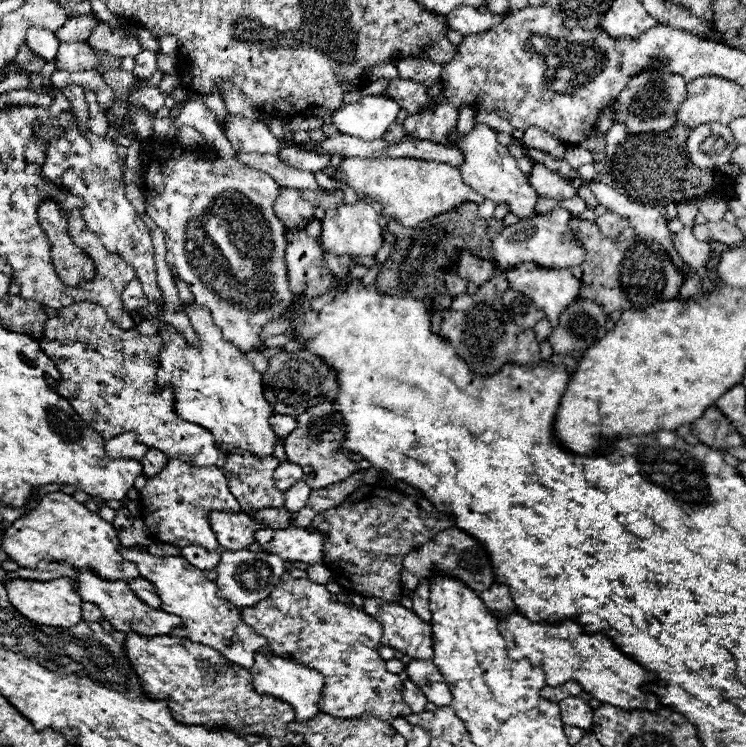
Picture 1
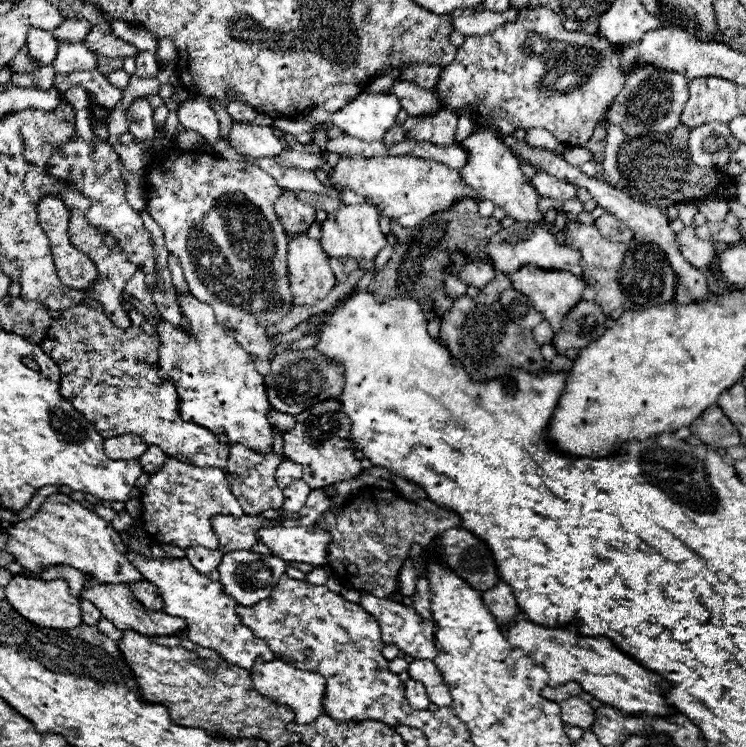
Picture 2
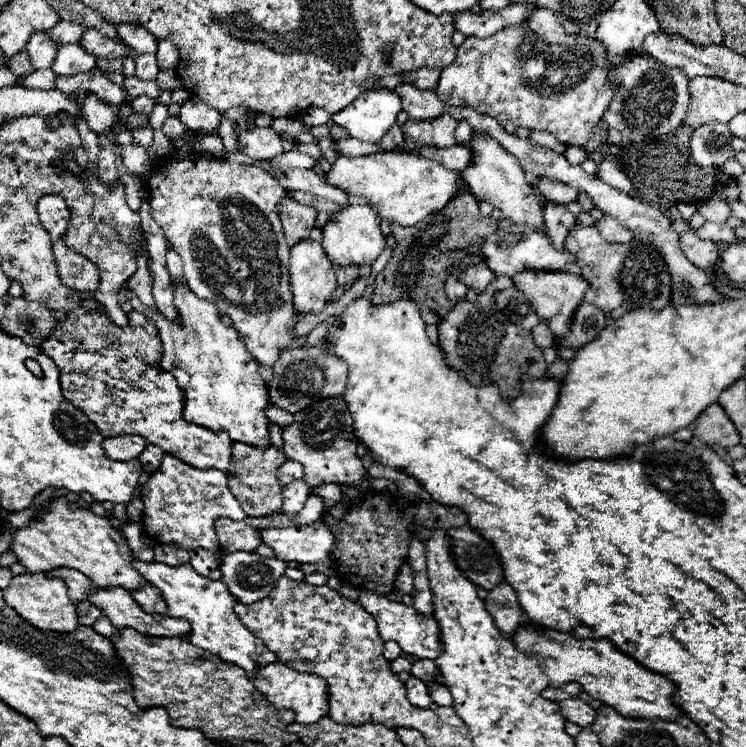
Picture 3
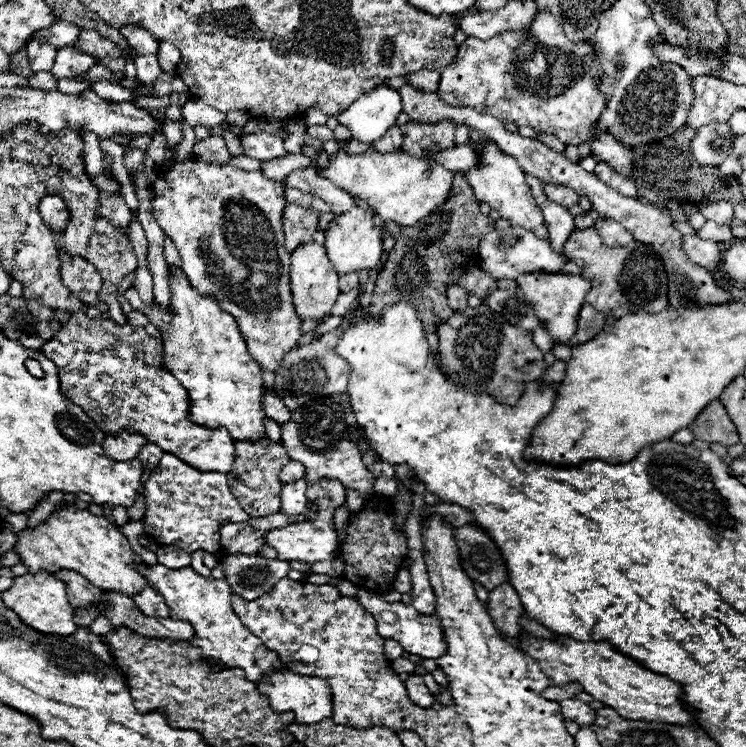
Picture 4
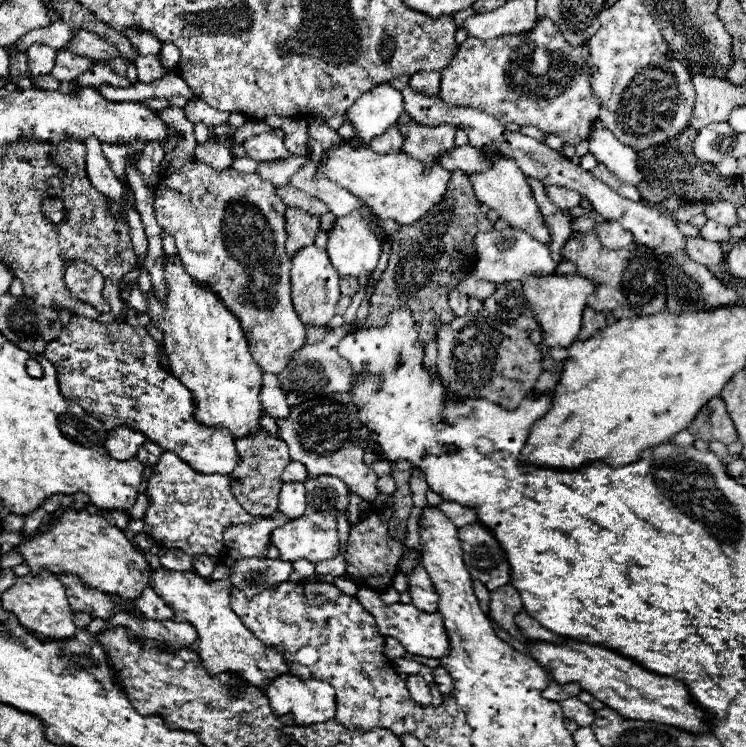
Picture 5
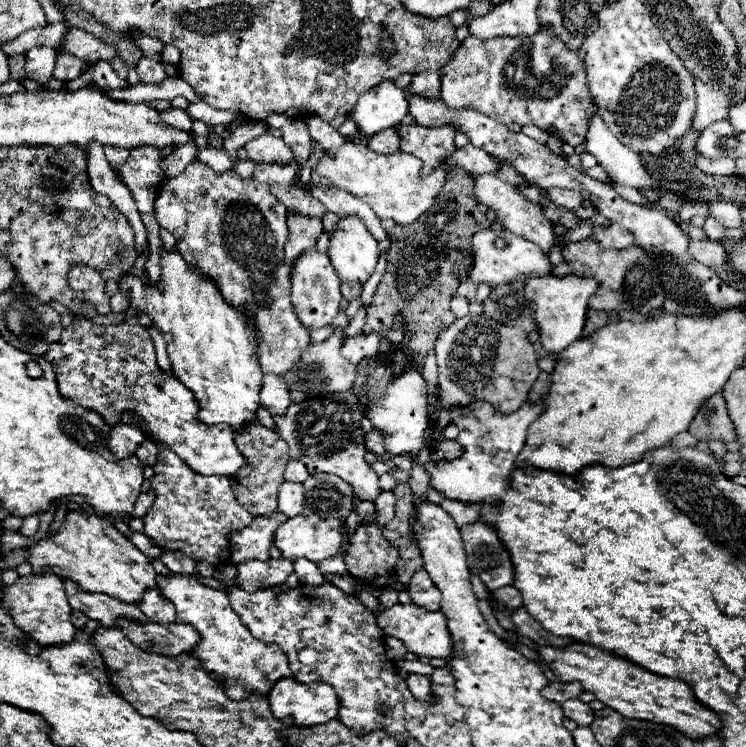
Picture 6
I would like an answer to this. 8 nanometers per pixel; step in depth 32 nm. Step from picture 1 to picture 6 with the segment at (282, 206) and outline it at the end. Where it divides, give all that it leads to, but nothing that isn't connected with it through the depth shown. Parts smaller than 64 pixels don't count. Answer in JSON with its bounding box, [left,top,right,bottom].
[284,212,322,264]

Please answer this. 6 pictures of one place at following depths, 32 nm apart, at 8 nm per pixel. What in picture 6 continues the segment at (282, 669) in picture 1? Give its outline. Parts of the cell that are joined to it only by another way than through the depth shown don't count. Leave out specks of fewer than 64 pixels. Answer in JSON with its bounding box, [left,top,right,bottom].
[268,678,338,726]

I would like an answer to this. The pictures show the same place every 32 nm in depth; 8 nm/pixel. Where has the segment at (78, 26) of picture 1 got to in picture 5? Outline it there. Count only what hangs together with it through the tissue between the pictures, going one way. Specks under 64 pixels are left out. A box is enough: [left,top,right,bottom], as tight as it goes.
[16,20,76,52]

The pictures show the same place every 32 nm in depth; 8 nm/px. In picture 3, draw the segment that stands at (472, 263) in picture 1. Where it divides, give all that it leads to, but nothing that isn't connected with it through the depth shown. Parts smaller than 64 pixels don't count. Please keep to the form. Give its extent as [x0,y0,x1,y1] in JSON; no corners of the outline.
[460,262,494,294]

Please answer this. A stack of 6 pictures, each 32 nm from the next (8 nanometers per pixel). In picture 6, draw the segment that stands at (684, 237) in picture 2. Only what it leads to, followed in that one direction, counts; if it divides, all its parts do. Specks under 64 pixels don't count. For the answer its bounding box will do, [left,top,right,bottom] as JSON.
[688,240,728,268]

